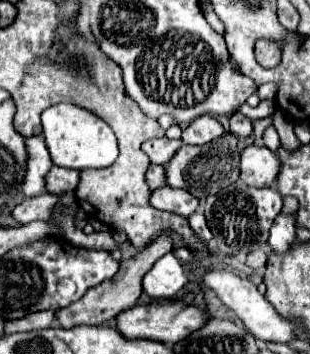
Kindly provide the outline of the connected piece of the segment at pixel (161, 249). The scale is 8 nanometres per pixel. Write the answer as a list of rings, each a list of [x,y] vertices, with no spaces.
[[[163,235],[163,237],[155,239],[141,253],[137,253],[133,259],[123,261],[119,271],[111,279],[105,279],[103,283],[99,283],[99,287],[93,287],[91,291],[87,291],[87,295],[83,295],[83,299],[71,303],[65,309],[59,309],[57,311],[57,325],[69,329],[69,327],[77,327],[77,325],[103,325],[103,323],[113,321],[121,311],[125,311],[125,309],[129,309],[129,307],[133,307],[137,303],[137,299],[139,299],[141,291],[143,291],[143,287],[141,287],[143,275],[149,271],[149,267],[157,259],[161,259],[171,249],[173,249],[171,237]]]

